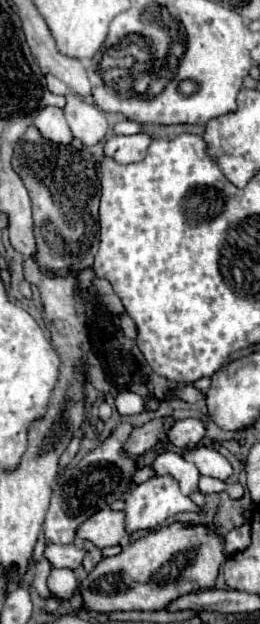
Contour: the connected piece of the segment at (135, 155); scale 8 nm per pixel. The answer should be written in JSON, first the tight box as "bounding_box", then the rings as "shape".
{"bounding_box":[104,134,152,164],"shape":[[[148,134],[112,136],[110,140],[106,140],[104,152],[106,156],[114,158],[118,164],[132,164],[132,162],[140,162],[146,156],[150,142],[152,138]]]}

